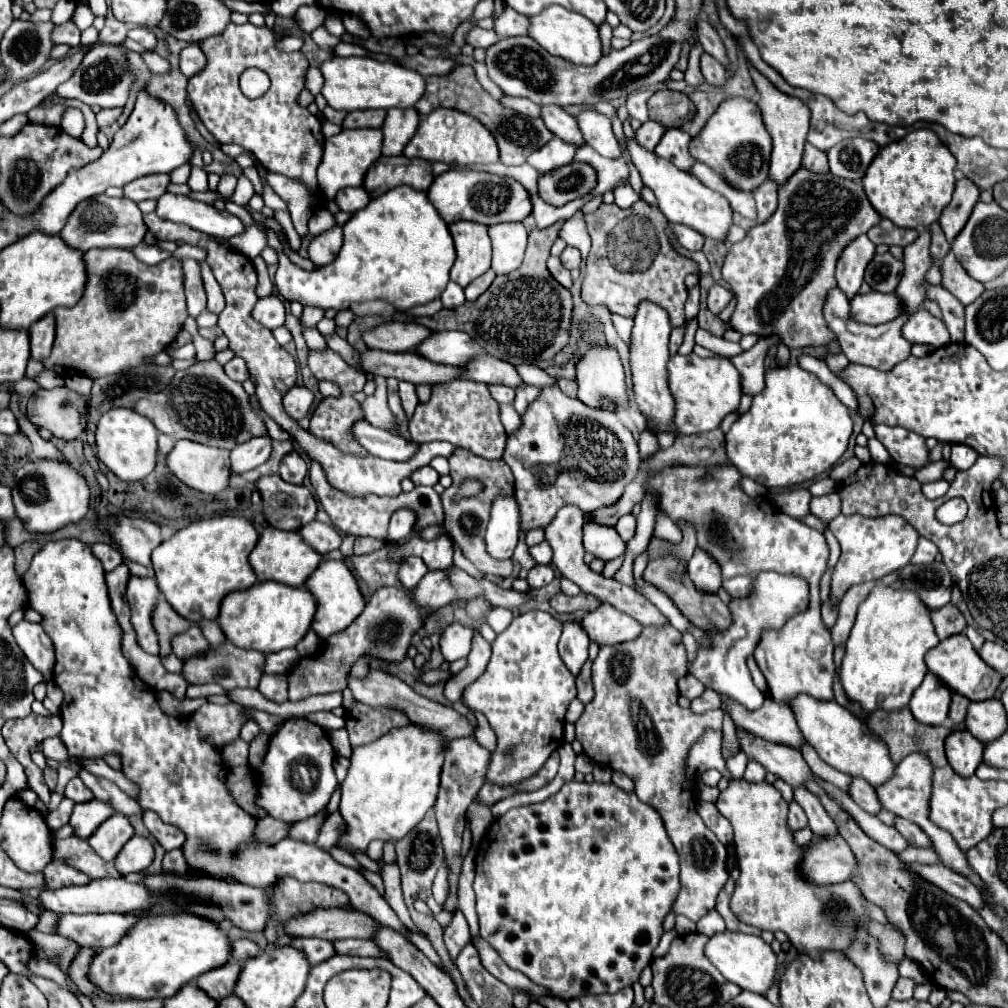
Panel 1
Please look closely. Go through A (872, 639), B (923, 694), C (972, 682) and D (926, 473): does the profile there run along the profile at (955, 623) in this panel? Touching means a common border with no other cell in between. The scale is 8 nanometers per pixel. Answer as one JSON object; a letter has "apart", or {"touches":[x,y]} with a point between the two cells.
{"A":{"touches":[933,627]},"B":"apart","C":{"touches":[952,634]},"D":"apart"}

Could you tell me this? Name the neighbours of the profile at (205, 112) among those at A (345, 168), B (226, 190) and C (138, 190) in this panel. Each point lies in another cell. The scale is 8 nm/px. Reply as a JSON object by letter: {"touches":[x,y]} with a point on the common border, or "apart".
{"A":{"touches":[315,173]},"B":"apart","C":"apart"}

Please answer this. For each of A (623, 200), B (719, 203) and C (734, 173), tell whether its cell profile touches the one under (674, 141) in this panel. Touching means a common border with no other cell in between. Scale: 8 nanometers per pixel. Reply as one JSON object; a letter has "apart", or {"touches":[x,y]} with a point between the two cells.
{"A":"apart","B":{"touches":[670,162]},"C":{"touches":[689,151]}}

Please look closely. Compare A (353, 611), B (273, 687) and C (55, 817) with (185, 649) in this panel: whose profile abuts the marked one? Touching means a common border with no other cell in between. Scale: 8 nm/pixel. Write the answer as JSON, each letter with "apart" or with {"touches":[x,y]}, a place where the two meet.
{"A":"apart","B":"apart","C":"apart"}

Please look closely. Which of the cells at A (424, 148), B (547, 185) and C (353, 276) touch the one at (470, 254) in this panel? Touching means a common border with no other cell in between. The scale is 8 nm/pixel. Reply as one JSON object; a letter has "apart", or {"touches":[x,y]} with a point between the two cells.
{"A":"apart","B":"apart","C":{"touches":[454,251]}}

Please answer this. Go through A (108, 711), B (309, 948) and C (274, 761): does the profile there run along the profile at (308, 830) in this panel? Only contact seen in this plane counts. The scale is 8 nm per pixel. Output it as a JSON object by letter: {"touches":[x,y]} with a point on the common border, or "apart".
{"A":{"touches":[300,840]},"B":"apart","C":{"touches":[308,816]}}

